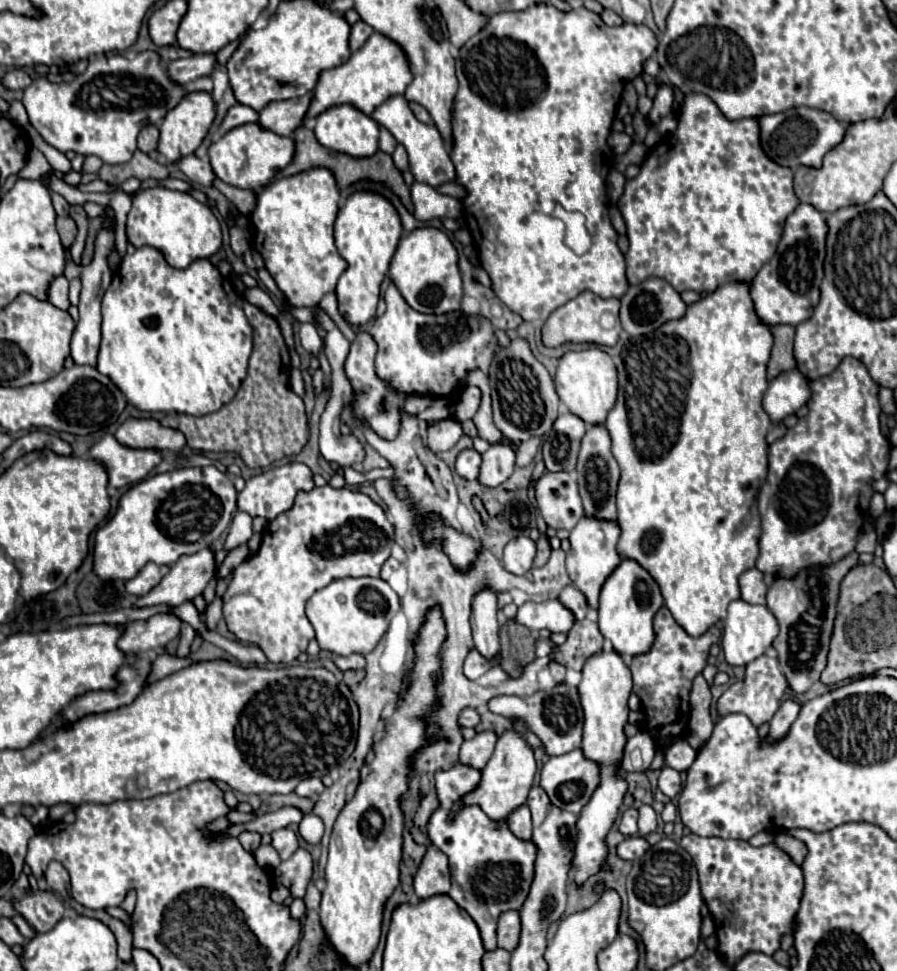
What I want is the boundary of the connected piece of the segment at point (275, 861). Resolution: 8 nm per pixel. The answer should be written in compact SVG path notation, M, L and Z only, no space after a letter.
M260 845L254 852L257 864L264 868L276 868L280 864L280 856L272 845Z

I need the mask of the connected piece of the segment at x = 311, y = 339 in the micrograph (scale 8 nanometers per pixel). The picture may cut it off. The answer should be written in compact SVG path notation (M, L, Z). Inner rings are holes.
M301 323L298 331L298 336L300 338L301 345L306 348L306 352L310 354L318 354L320 352L320 336L316 332L316 328L310 323Z

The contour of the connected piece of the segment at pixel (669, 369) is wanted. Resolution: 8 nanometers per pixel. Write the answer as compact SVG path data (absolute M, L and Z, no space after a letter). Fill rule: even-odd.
M730 282L730 284L718 286L712 294L690 304L682 318L662 324L658 330L654 330L646 336L630 338L620 352L620 364L616 364L620 388L618 388L616 406L608 412L606 428L608 428L610 438L612 438L612 454L618 460L620 470L622 470L618 494L616 494L616 502L618 502L617 521L620 524L620 530L622 530L617 550L620 552L620 556L634 558L636 562L640 562L654 576L654 580L662 588L664 604L672 612L674 620L690 636L700 636L702 632L706 632L706 628L710 628L718 620L726 618L728 604L732 600L740 598L738 576L744 570L754 568L756 558L758 558L758 540L760 540L762 528L760 528L760 514L758 514L756 496L758 496L758 490L760 490L762 482L766 480L766 472L768 472L766 434L772 426L770 416L762 408L762 396L768 388L766 364L770 358L772 344L774 344L774 336L770 332L770 326L766 326L754 312L754 302L750 298L750 284Z

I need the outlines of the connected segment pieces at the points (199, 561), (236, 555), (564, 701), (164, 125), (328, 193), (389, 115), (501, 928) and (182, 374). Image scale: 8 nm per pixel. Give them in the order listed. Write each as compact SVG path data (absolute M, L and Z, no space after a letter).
M212 548L180 556L178 562L170 568L170 572L162 578L162 582L156 588L152 588L146 596L142 596L136 602L136 606L154 606L154 604L180 606L182 602L202 594L206 584L212 580L214 572L216 572L216 554Z
M240 544L238 548L234 548L228 556L226 556L226 560L222 562L222 566L218 568L218 572L216 572L216 578L220 580L220 578L226 578L226 574L230 572L230 568L234 568L234 566L238 566L242 560L246 560L248 558L248 548L246 548L246 544Z
M566 682L556 684L550 690L538 690L532 696L520 698L520 696L496 696L490 700L488 708L494 714L506 716L512 722L522 724L530 732L534 732L546 750L548 756L560 756L570 752L572 748L580 748L582 744L582 724L584 724L584 712L580 706L578 690Z
M188 92L180 100L180 104L164 116L164 120L160 122L158 150L166 156L168 164L174 164L178 158L186 154L194 154L194 150L200 146L200 142L208 134L208 128L212 126L214 116L216 116L216 102L208 92Z
M310 168L266 186L258 194L256 208L250 214L250 222L256 230L252 248L262 256L266 270L272 274L284 296L276 320L292 354L291 366L294 368L301 365L301 360L294 349L294 316L288 308L316 306L324 294L334 292L338 276L348 268L332 236L338 200L340 192L334 174L328 168Z
M398 94L398 96L392 96L390 100L386 100L386 104L378 106L372 112L372 118L378 124L386 126L392 132L392 136L400 144L404 144L406 152L410 154L410 170L412 170L412 174L418 182L424 182L424 184L430 184L432 188L438 188L440 184L456 180L456 170L454 170L454 164L450 160L448 146L442 140L440 132L434 126L428 126L428 124L422 124L420 120L416 120L416 116L412 114L412 110L408 106L408 100L404 96Z
M516 910L502 912L498 918L498 948L514 950L518 946L520 936L520 916Z
M150 246L144 248L136 248L134 254L126 254L124 260L120 262L110 288L106 290L104 298L102 298L102 342L100 342L100 352L98 352L98 372L110 376L110 380L114 380L114 384L118 384L118 388L122 390L122 394L126 396L126 400L136 406L138 410L144 412L182 412L182 414L192 414L192 416L204 416L210 412L216 412L218 408L222 408L224 404L228 404L240 382L246 378L246 368L248 368L248 358L252 352L252 328L244 316L242 310L242 296L232 288L232 284L210 264L210 260L200 258L194 260L188 268L172 268L166 264L164 256Z

